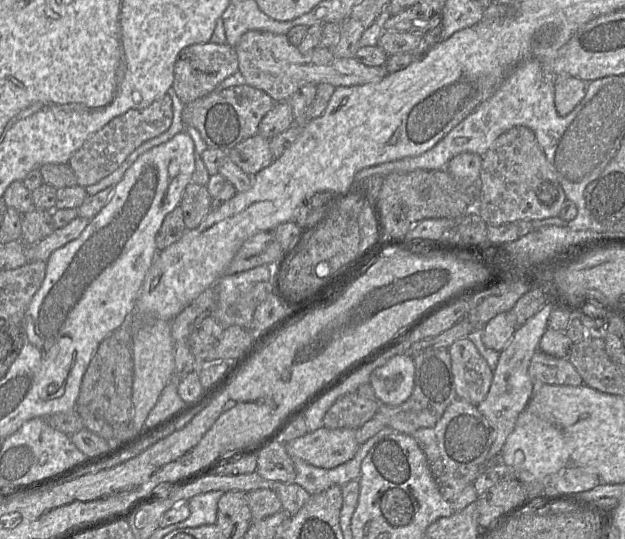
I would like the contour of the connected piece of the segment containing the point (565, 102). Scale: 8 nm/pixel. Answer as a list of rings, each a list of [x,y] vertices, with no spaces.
[[[555,75],[554,103],[560,116],[574,110],[586,94],[587,83],[570,75]]]

